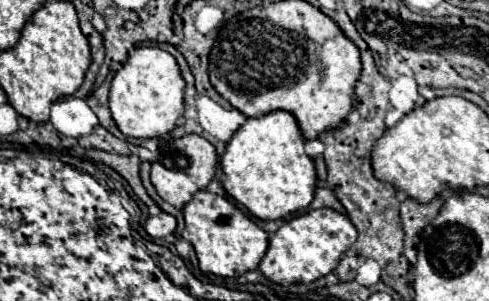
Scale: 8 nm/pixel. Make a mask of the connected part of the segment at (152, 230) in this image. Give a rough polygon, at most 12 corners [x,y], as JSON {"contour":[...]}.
{"contour":[[161,213],[149,217],[145,231],[153,239],[167,237],[175,231],[175,217]]}

